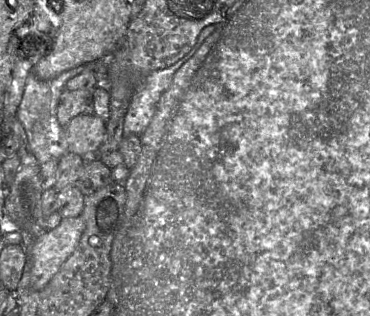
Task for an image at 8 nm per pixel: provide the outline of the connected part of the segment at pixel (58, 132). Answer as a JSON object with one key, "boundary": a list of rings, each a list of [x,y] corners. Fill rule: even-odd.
{"boundary":[[[96,61],[94,62],[93,64],[86,64],[86,65],[80,65],[80,66],[77,66],[75,68],[72,68],[70,70],[67,70],[61,74],[59,74],[57,77],[55,77],[54,79],[50,80],[50,81],[44,81],[44,80],[41,80],[39,79],[35,73],[33,71],[30,71],[27,78],[26,78],[26,82],[25,82],[25,88],[24,88],[24,92],[23,92],[23,96],[22,96],[22,99],[20,101],[20,104],[18,106],[18,109],[17,109],[17,113],[16,113],[16,117],[17,119],[21,122],[21,124],[24,126],[25,128],[25,132],[26,132],[26,136],[27,136],[27,140],[28,140],[28,144],[30,146],[30,149],[32,151],[32,153],[34,154],[34,156],[36,157],[37,161],[39,162],[40,165],[44,164],[45,162],[48,162],[49,160],[52,160],[52,159],[57,159],[57,160],[60,160],[61,157],[68,152],[66,146],[65,146],[65,139],[64,139],[64,128],[60,125],[58,119],[57,119],[57,107],[58,107],[58,103],[59,103],[59,100],[60,100],[60,96],[62,94],[62,92],[65,90],[65,85],[67,83],[67,81],[76,76],[76,75],[79,75],[81,74],[88,66],[90,65],[95,65],[95,64],[100,64],[100,65],[104,65],[105,68],[108,67],[108,64],[105,63],[104,61]]]}

